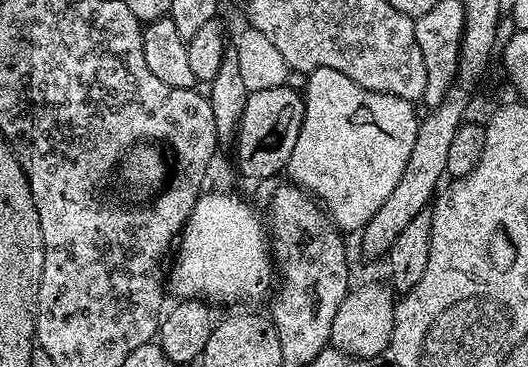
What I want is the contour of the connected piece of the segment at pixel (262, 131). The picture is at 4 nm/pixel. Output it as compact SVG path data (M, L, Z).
M290 87L260 90L246 97L232 147L239 174L250 180L270 180L277 172L281 173L292 154L292 146L296 146L296 137L304 122L304 102L302 92Z

